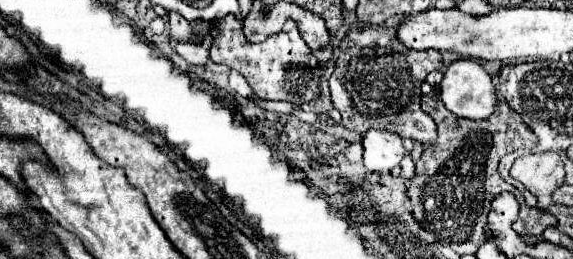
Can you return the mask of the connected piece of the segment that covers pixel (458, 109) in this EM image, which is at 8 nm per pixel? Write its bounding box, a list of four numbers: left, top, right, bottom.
[440,59,498,121]

